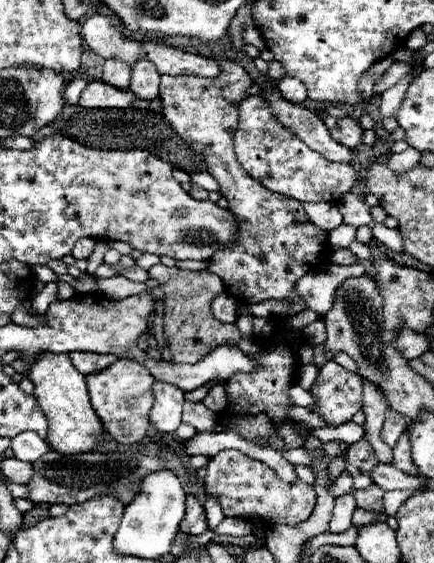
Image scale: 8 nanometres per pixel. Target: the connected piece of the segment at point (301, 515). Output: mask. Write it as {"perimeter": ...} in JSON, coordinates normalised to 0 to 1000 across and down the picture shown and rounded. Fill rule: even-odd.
{"perimeter":[[[518,798],[486,812],[472,844],[472,869],[505,886],[518,915],[569,925],[597,922],[611,936],[684,933],[703,925],[726,901],[726,872],[712,858],[698,858],[694,851],[675,858],[647,854],[624,829],[601,819],[569,815],[569,808],[541,798]]]}

